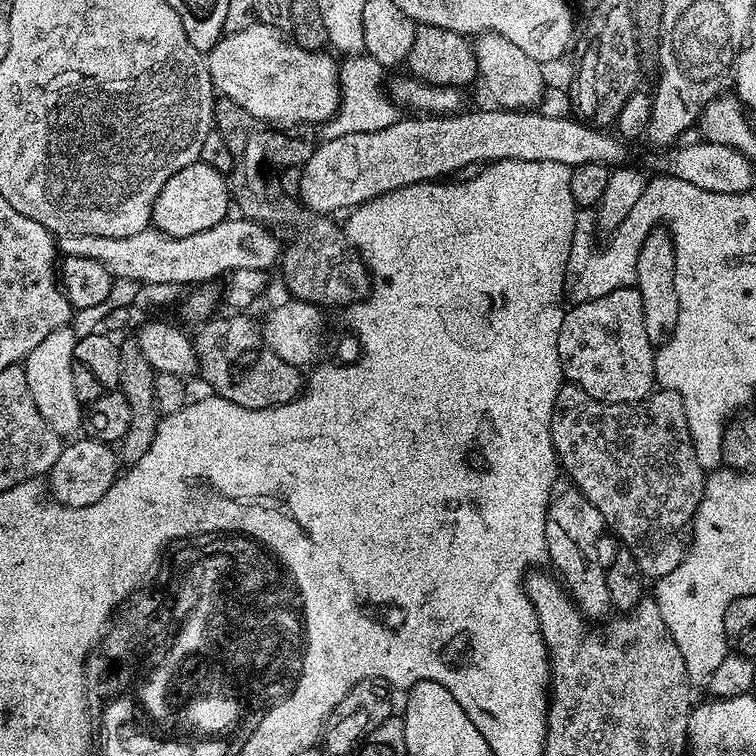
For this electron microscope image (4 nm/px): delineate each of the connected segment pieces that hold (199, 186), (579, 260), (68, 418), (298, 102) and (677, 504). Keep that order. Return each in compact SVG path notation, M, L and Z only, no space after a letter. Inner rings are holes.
M197 162L178 170L178 174L174 174L174 178L170 178L170 182L158 190L151 227L174 238L186 238L187 235L217 226L229 215L228 208L230 193L225 173L214 170L214 166Z
M582 208L577 211L574 222L572 256L568 260L568 269L564 275L564 295L569 305L581 304L602 298L619 288L631 288L636 281L632 279L632 260L636 260L636 248L640 248L650 230L636 232L636 211L626 214L626 222L607 237L608 245L601 252L591 248L592 235L598 232L596 214L593 209Z
M67 326L54 330L54 334L46 334L46 338L42 338L38 346L34 346L34 350L22 364L30 394L34 397L34 406L38 406L38 414L46 418L50 430L57 432L61 438L75 437L84 423L84 408L78 398L78 390L74 390L72 369L74 346L78 336L71 330L72 328Z
M257 22L246 26L246 30L221 36L220 41L206 53L212 87L223 99L238 102L242 110L270 125L323 125L340 111L340 70L337 61L332 61L333 57L327 51L305 48L284 35L281 29Z
M563 383L558 390L558 398L554 402L554 414L552 415L552 445L556 451L556 458L559 467L573 480L575 491L580 492L602 514L605 525L609 529L616 531L616 536L620 539L619 543L628 548L634 554L638 566L644 571L645 577L659 578L670 574L674 566L678 566L684 561L684 553L690 547L690 529L695 518L696 511L699 508L699 502L703 498L704 483L706 479L706 470L698 462L694 442L690 438L690 426L686 424L686 406L677 392L667 390L653 391L643 402L634 404L607 404L601 400L590 398L586 390L582 390L577 384Z

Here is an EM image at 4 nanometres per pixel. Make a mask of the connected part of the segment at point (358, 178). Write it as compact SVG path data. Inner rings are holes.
M489 108L490 110L476 110L468 112L469 110L457 114L436 114L433 116L413 116L414 118L403 117L391 123L390 126L383 130L359 132L358 134L339 135L338 138L321 141L315 148L311 158L301 167L302 182L299 183L299 199L309 210L313 210L317 214L334 214L336 210L342 212L351 210L355 207L360 207L364 202L372 200L374 197L383 196L388 192L393 192L395 189L404 188L407 185L429 183L441 178L446 178L448 174L452 174L462 168L466 168L472 164L485 164L498 160L516 160L516 161L550 161L562 162L568 167L576 167L584 165L586 162L597 162L599 165L606 165L609 168L623 167L629 160L628 148L629 145L620 139L617 135L610 132L603 132L601 129L593 125L587 125L583 121L576 118L564 118L562 116L548 116L546 114L538 114L534 110L519 110L519 109L501 109Z

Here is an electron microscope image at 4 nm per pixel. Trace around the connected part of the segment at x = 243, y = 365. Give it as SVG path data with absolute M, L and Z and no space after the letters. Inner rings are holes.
M228 314L209 318L195 333L198 372L217 396L247 408L273 408L289 404L303 393L306 376L299 367L283 361L274 350L264 344L261 325L248 314Z

